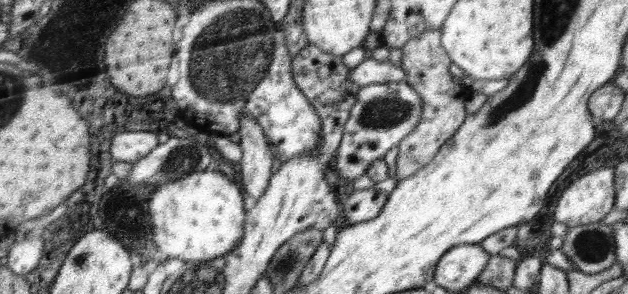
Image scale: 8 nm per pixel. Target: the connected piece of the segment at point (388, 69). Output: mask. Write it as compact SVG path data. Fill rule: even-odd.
M368 57L357 67L352 68L347 73L347 80L355 83L358 87L366 87L374 83L384 83L391 81L405 81L406 72L402 66L392 64L390 60L374 61Z

